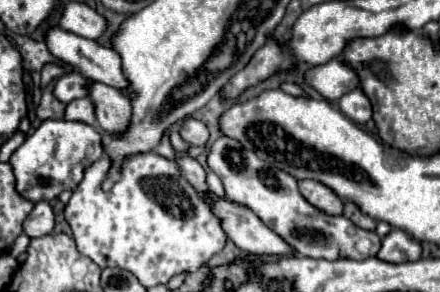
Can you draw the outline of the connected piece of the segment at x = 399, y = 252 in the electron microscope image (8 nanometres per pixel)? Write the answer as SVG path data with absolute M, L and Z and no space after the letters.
M392 229L382 239L382 249L378 251L378 259L388 263L404 263L404 261L418 261L422 255L422 245L412 241L404 231Z

